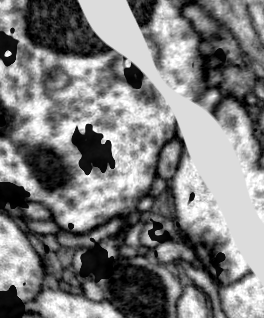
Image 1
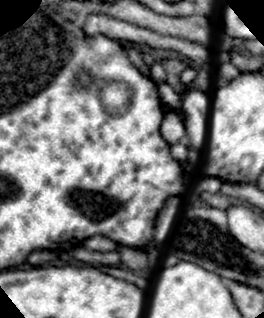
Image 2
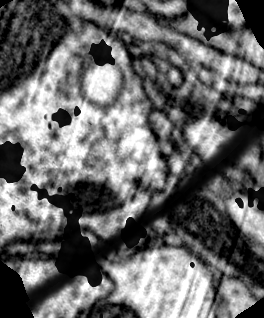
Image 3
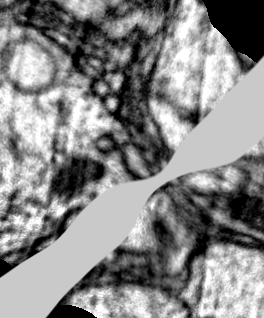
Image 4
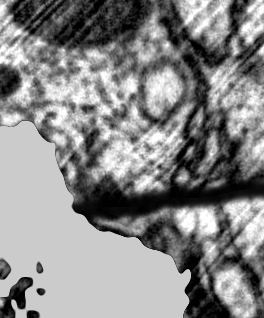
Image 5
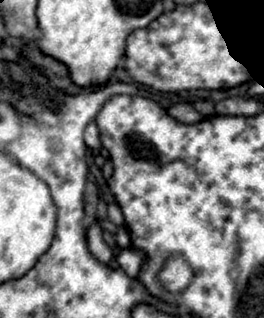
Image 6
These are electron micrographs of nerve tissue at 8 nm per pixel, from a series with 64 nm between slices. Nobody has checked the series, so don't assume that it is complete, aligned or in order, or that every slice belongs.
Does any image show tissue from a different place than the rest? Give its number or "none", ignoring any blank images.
none

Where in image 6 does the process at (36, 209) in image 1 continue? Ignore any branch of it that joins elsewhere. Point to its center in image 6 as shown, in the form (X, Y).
(185, 114)

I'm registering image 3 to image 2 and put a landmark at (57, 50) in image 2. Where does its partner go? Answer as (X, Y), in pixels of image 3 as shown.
(49, 28)

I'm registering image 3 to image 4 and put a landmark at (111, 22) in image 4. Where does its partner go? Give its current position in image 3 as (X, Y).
(194, 59)

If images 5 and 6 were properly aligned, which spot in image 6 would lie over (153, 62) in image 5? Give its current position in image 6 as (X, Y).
(193, 287)

